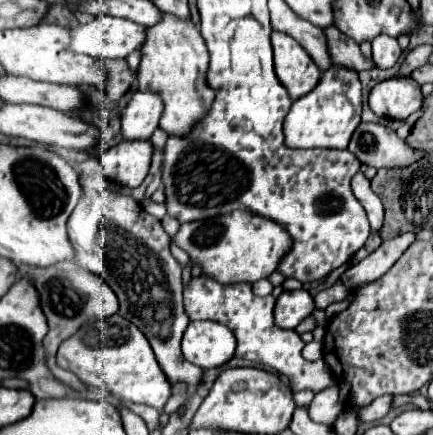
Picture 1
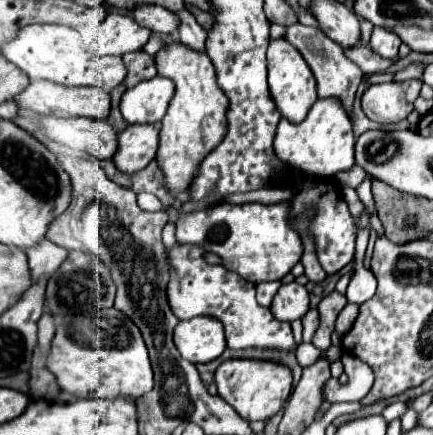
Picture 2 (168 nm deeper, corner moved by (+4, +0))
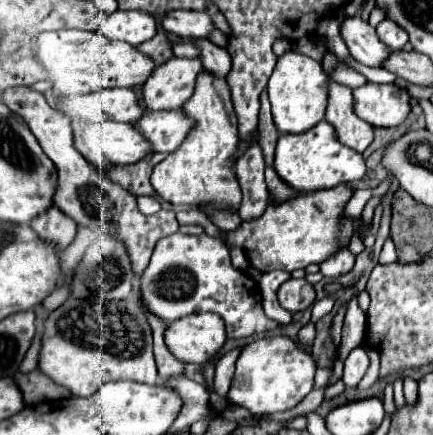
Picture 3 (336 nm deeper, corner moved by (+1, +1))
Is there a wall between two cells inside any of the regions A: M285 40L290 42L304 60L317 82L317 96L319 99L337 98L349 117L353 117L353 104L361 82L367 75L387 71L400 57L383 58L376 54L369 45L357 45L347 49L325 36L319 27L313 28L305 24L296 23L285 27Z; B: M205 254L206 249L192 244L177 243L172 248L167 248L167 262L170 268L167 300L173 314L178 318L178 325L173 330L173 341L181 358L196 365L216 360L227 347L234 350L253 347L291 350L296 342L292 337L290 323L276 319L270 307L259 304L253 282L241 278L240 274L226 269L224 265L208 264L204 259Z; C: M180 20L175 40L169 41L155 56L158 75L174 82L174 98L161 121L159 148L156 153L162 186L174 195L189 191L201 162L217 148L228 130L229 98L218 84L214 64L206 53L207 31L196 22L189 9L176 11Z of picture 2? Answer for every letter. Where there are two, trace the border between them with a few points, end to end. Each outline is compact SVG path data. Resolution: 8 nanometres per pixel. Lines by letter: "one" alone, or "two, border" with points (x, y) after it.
A: two, border (345, 49), (344, 53), (359, 67), (365, 76)
B: two, border (178, 321), (194, 316), (208, 315), (214, 317), (223, 327), (227, 346)
C: two, border (175, 41), (190, 47), (204, 53)

